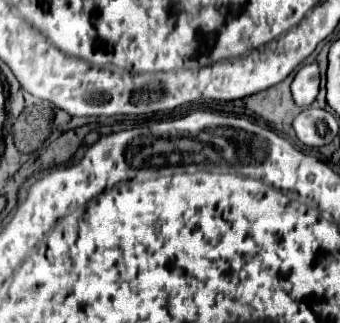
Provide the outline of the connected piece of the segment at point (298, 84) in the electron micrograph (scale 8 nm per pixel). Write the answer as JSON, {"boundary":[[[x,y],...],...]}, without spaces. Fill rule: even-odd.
{"boundary":[[[310,63],[300,67],[292,81],[292,99],[298,107],[310,107],[320,91],[320,67],[318,63]]]}

